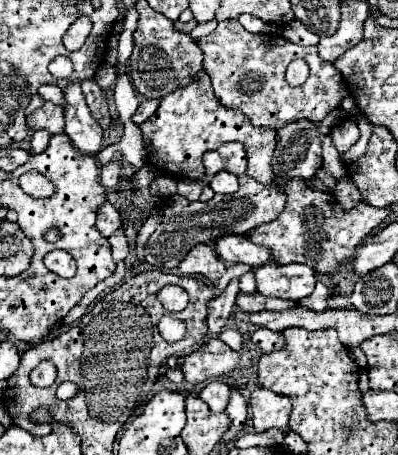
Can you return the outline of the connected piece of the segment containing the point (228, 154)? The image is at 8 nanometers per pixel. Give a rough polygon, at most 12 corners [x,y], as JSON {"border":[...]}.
{"border":[[221,144],[203,154],[205,182],[219,170],[247,172],[245,148]]}

